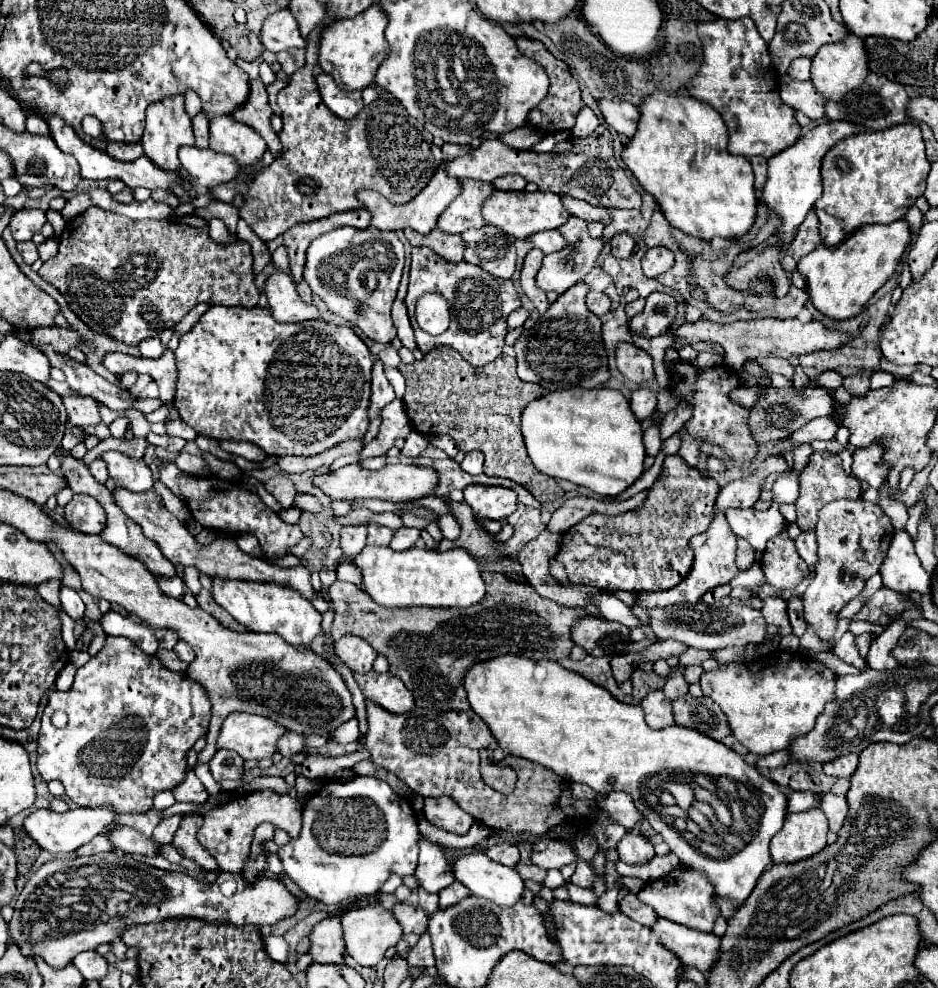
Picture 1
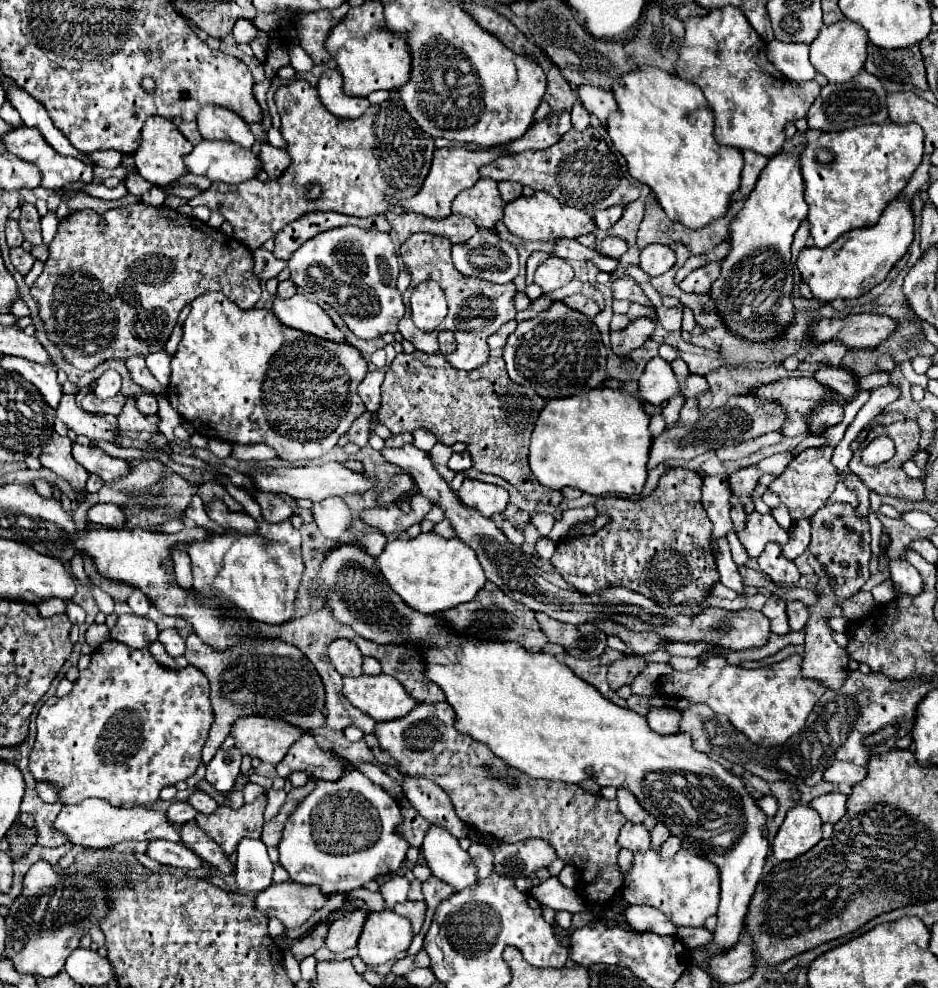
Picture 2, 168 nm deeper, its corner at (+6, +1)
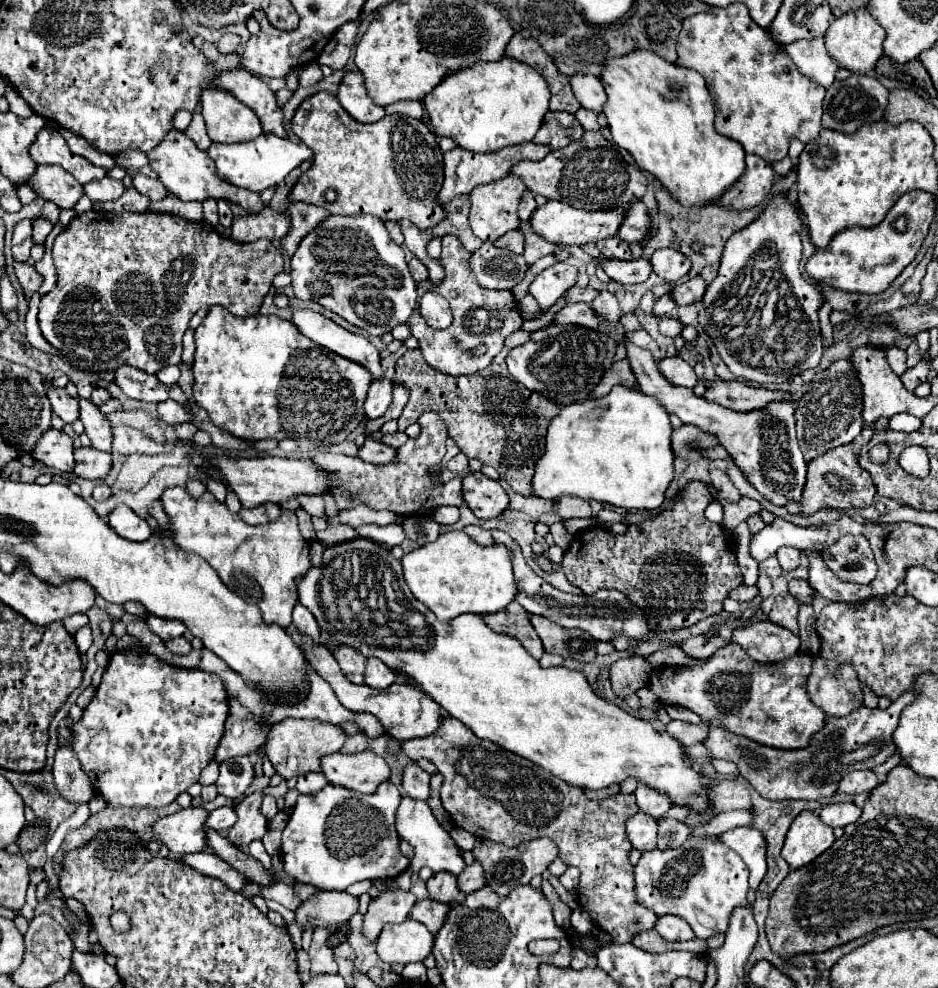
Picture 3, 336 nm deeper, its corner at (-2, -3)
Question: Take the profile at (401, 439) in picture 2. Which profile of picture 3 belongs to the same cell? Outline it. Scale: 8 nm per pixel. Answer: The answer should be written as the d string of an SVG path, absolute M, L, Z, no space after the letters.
M393 432L393 434L383 434L383 444L391 446L391 448L399 448L407 442L407 434L405 432Z

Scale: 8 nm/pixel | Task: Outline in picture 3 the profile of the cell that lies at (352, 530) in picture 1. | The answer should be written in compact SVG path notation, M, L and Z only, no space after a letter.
M315 494L313 496L301 496L299 504L307 514L325 518L325 508L323 508L323 498L321 496L315 496Z

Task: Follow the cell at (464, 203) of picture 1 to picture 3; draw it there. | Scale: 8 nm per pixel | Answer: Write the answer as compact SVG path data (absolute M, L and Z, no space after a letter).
M509 174L497 182L489 182L485 186L477 186L477 190L473 190L471 196L471 212L469 212L469 224L471 230L477 238L481 238L483 242L495 242L497 238L501 238L503 234L517 230L521 220L517 216L517 206L521 200L521 194L525 192L525 184L521 182L521 178L515 178L515 174Z

